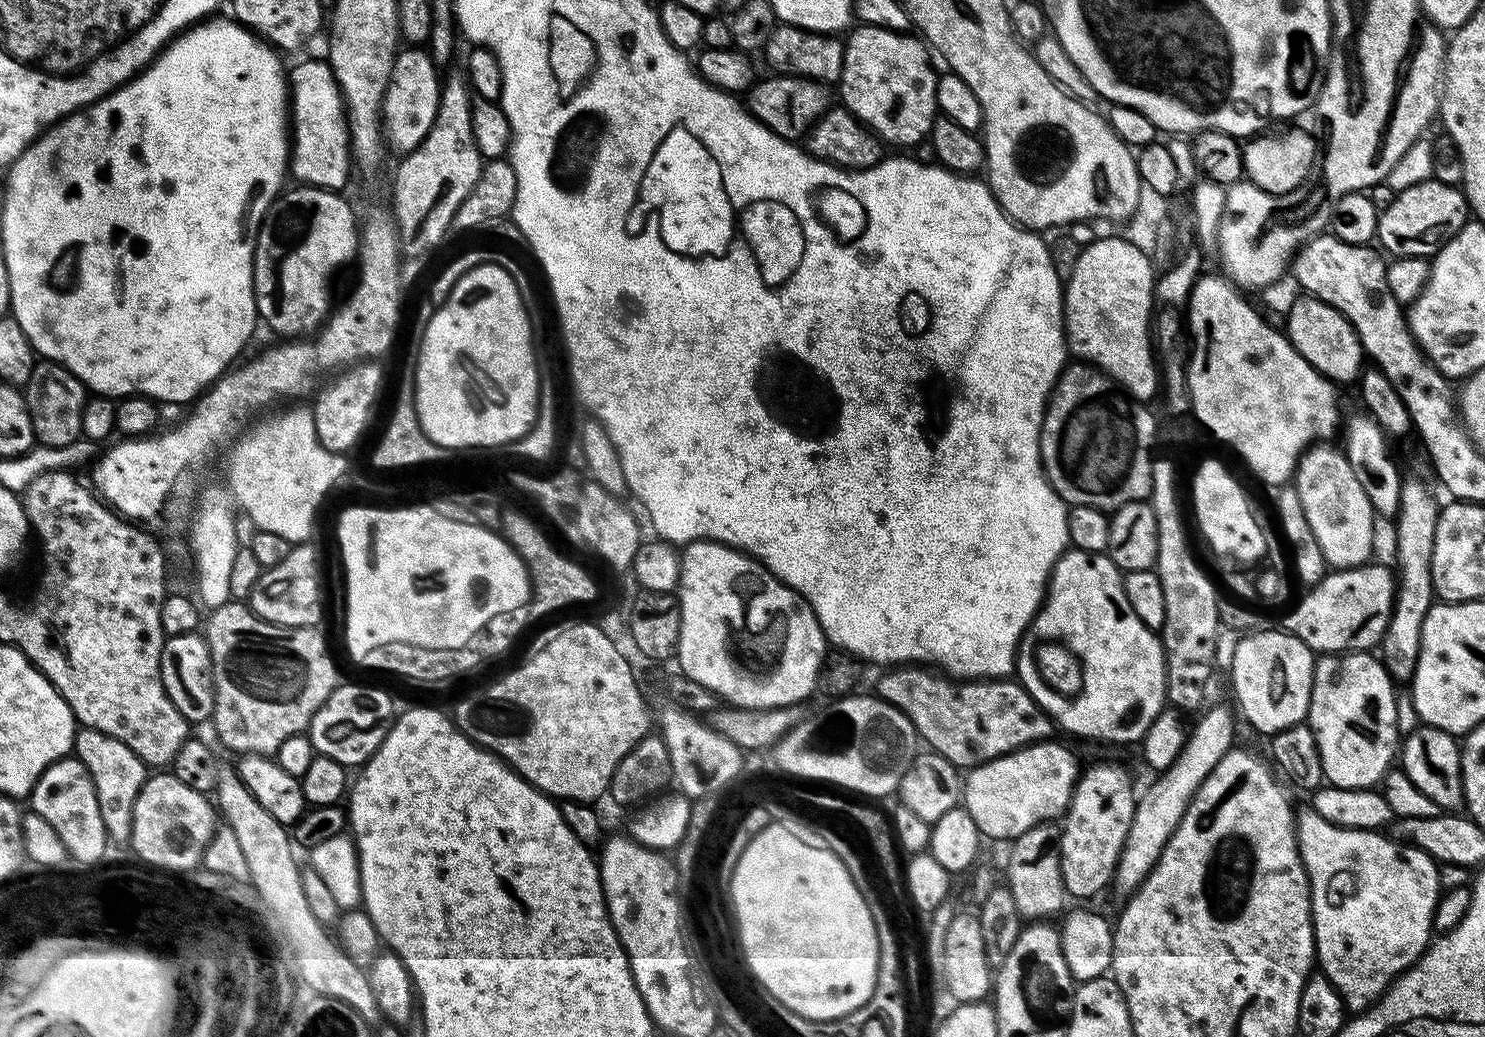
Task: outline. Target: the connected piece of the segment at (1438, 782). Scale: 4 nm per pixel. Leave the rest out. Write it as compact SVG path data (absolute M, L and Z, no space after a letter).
M1421 723L1408 737L1403 737L1398 748L1398 764L1404 767L1408 780L1440 810L1460 810L1465 807L1464 787L1460 773L1460 744L1453 733L1443 726L1435 728Z

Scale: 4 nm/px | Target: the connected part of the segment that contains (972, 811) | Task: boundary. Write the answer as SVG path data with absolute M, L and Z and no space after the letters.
M1049 738L1039 744L1028 744L1025 748L1007 752L1004 756L979 764L963 777L962 806L970 818L974 818L981 837L1011 842L1026 834L1026 830L1039 824L1059 821L1067 813L1076 792L1076 781L1080 779L1082 764L1076 761L1075 754L1066 745L1055 744L1054 741Z

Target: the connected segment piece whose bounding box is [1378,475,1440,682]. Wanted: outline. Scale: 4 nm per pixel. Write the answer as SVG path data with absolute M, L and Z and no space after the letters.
M1405 475L1400 486L1400 511L1396 523L1396 602L1392 605L1392 617L1388 629L1378 645L1379 655L1393 681L1411 681L1412 671L1420 653L1422 622L1434 603L1432 591L1432 555L1434 554L1434 530L1440 517L1440 508L1432 492L1416 476Z

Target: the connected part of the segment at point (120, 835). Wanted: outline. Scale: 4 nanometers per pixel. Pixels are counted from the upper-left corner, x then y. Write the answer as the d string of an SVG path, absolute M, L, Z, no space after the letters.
M81 727L77 731L74 756L86 766L94 782L98 794L98 806L102 810L102 822L111 839L127 841L132 831L134 802L150 775L149 769L140 761L138 754L134 754L130 746L126 746L126 742L96 728Z

